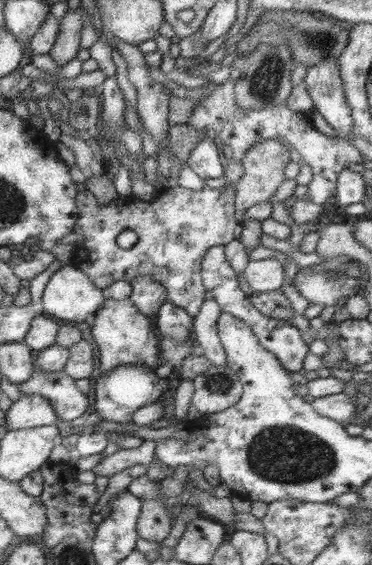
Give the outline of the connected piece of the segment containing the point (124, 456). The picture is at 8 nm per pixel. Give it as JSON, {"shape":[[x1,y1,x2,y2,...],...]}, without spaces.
{"shape":[[143,440,135,448,118,448,111,455,103,456,101,460,91,468,95,476,107,476,108,478,126,467,132,465,144,465,146,468,153,461,155,442,152,440]]}

